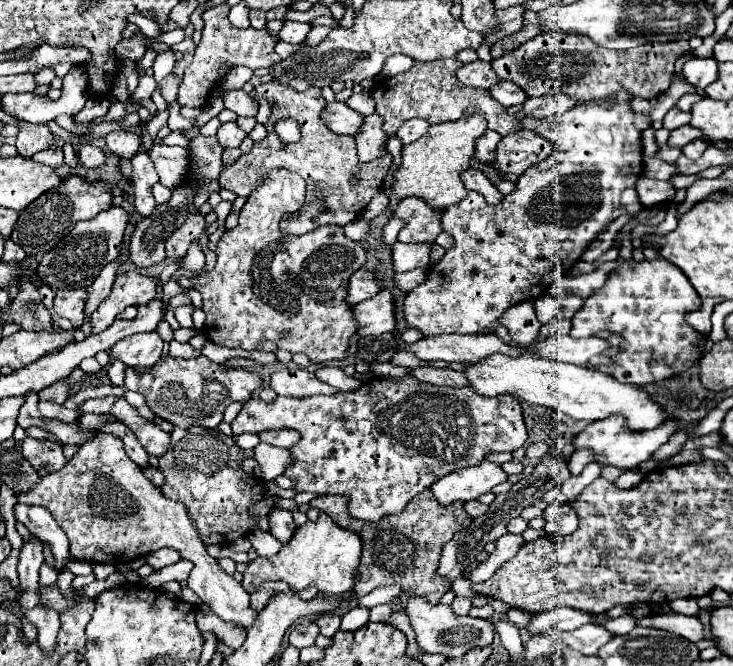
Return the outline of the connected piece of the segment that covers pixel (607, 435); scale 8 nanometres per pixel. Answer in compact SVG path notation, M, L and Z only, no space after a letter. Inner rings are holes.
M616 415L616 417L608 417L604 421L588 423L578 435L574 435L572 445L574 445L574 451L588 449L592 453L594 461L600 465L612 465L612 467L628 471L628 469L634 469L638 463L650 459L650 455L670 439L670 435L676 431L676 427L678 427L678 419L668 419L656 429L650 429L644 433L634 433L626 427L626 421Z

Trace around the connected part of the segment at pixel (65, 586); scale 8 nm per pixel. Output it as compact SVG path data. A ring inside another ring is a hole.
M64 569L58 574L57 584L60 592L66 598L72 598L72 595L74 595L74 588L72 586L72 581L74 578L75 575L71 573L68 569Z

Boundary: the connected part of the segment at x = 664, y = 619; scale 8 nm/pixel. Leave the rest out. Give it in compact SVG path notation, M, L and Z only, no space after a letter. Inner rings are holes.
M660 613L660 615L652 615L652 617L644 617L640 621L636 621L636 625L640 627L654 627L654 629L664 629L670 631L678 637L684 637L688 641L700 641L704 639L704 627L700 623L698 617L686 617L686 615L678 615L678 613Z

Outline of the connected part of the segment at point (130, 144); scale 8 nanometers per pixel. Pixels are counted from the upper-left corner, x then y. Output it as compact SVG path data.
M118 129L118 131L112 131L112 133L106 135L106 147L114 155L130 159L140 149L140 137L134 135L134 133L130 133L130 131Z

